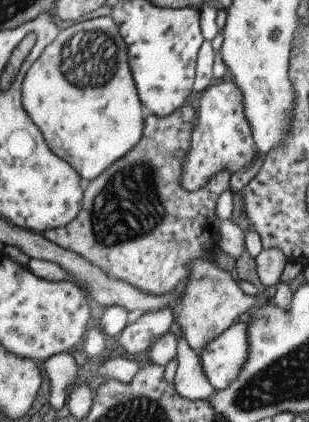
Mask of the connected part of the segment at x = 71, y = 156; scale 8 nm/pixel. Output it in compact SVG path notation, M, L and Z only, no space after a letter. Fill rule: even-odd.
M108 16L92 18L92 22L80 20L58 33L28 69L21 91L22 106L34 125L38 126L50 150L86 180L91 181L101 175L110 164L130 152L142 138L145 119L128 65L127 46L118 26Z

